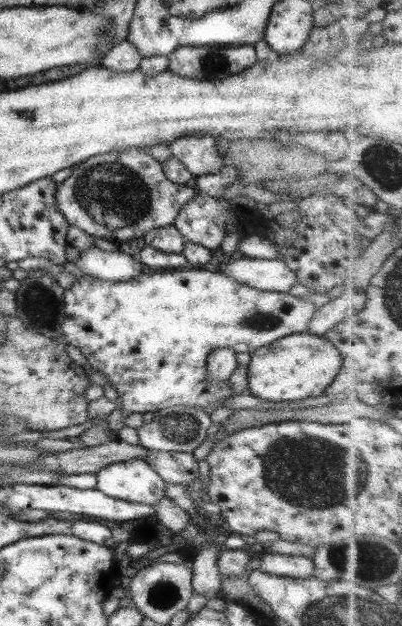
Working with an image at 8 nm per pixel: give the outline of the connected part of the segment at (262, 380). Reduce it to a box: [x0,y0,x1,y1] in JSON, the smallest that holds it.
[246,331,342,401]

